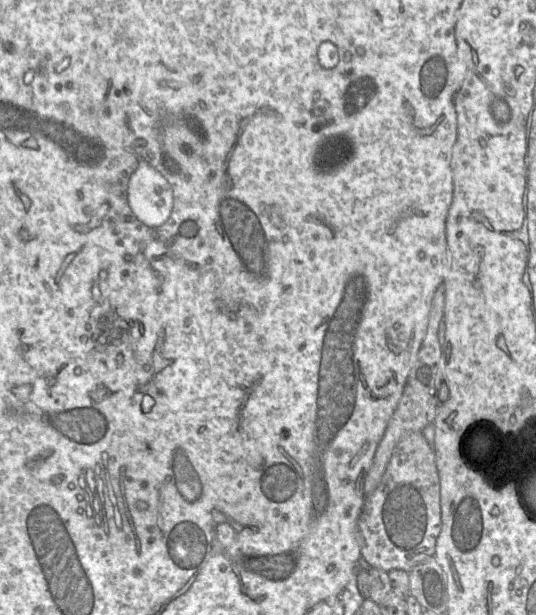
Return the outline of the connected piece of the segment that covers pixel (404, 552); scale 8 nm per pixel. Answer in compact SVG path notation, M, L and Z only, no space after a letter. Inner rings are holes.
M421 432L405 435L396 445L379 485L362 504L358 530L361 562L369 567L409 572L425 559L435 556L437 538L441 531L440 479L434 450Z

